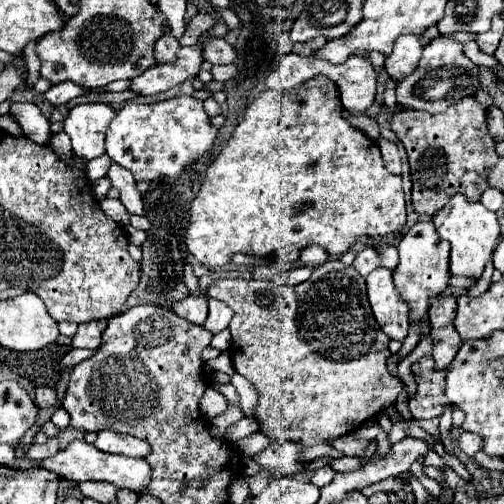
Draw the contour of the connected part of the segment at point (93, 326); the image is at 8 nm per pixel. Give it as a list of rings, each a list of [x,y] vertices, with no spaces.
[[[91,321],[91,323],[81,323],[71,347],[79,347],[79,349],[97,349],[101,343],[101,323]]]

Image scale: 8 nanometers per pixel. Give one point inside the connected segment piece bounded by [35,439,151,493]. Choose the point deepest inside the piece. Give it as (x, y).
(80, 461)

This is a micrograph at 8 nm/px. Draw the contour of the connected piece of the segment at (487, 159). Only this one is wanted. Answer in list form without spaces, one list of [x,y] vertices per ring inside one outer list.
[[[463,97],[453,105],[449,105],[447,111],[435,113],[435,115],[427,111],[403,107],[393,113],[393,119],[389,125],[409,155],[411,181],[413,181],[413,207],[419,215],[433,217],[455,193],[463,193],[467,199],[479,199],[483,195],[483,191],[487,189],[487,181],[485,181],[487,169],[493,167],[499,155],[495,153],[495,141],[487,133],[485,109],[477,103],[475,97]]]

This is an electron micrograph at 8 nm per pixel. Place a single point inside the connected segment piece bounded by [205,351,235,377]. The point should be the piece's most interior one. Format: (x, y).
(223, 363)

